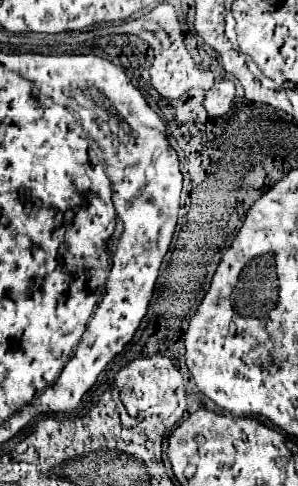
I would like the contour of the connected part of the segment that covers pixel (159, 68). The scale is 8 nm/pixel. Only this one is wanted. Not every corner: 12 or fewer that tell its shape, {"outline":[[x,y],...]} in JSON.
{"outline":[[155,45],[149,70],[161,97],[179,99],[191,87],[211,89],[183,47]]}

